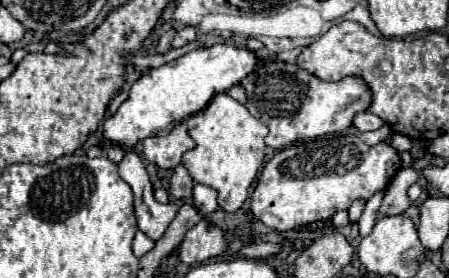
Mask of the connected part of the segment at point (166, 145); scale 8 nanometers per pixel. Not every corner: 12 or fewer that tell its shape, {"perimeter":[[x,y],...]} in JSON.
{"perimeter":[[186,124],[144,140],[144,158],[162,170],[196,144]]}

